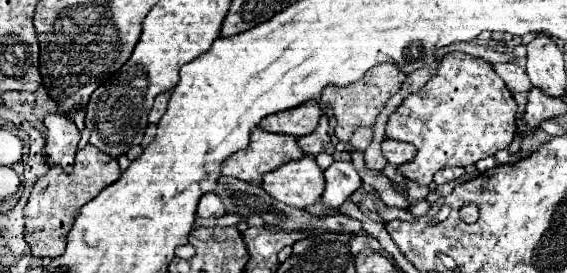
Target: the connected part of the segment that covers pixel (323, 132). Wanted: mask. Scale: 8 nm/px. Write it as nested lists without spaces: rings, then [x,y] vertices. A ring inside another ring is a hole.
[[[321,116],[321,122],[317,126],[315,132],[307,134],[307,136],[301,136],[297,138],[299,146],[303,152],[307,154],[319,154],[319,152],[327,152],[327,154],[335,154],[335,144],[329,136],[329,118],[327,116]]]

